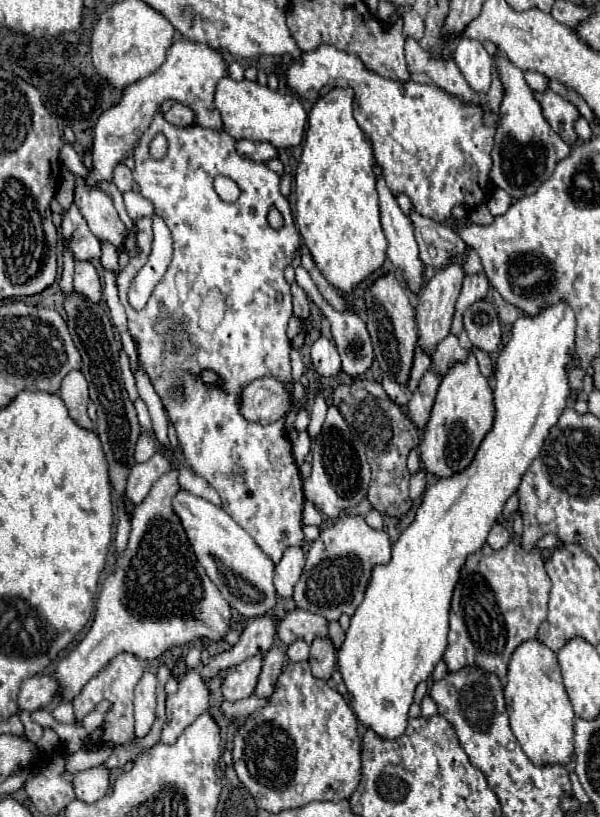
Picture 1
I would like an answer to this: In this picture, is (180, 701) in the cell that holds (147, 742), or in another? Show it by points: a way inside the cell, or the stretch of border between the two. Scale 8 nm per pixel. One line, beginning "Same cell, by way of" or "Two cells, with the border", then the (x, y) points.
Two cells, with the border (160, 743), (161, 732), (167, 719), (166, 699), (168, 698), (168, 695)

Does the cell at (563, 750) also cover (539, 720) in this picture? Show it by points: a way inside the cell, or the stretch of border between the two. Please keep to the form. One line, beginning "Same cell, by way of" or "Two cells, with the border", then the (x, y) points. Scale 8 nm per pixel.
Same cell, by way of (563, 741)

